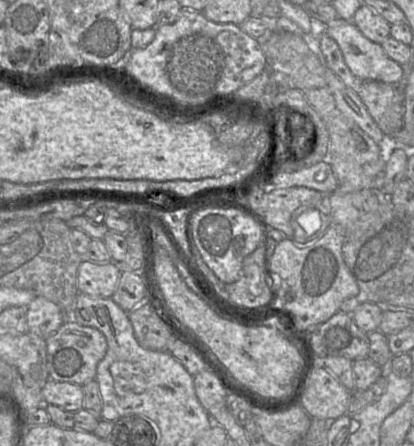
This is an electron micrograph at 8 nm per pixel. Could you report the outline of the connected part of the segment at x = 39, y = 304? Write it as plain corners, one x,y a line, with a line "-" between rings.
36,296
27,306
29,332
47,339
64,323
64,313
54,302

